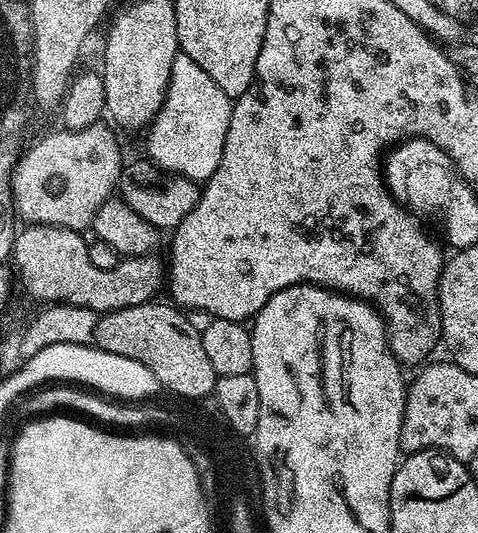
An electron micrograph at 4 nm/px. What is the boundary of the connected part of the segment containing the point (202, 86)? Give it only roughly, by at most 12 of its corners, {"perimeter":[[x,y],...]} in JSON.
{"perimeter":[[177,53],[147,160],[209,181],[233,98]]}

